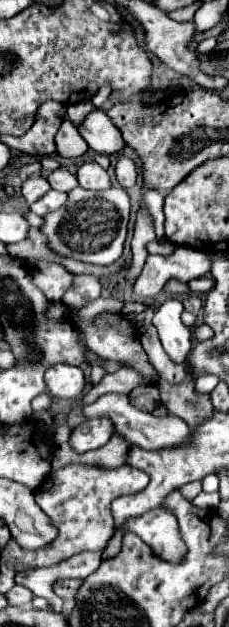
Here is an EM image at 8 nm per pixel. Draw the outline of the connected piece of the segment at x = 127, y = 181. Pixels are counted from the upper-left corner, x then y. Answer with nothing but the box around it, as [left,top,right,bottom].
[116,156,136,188]

